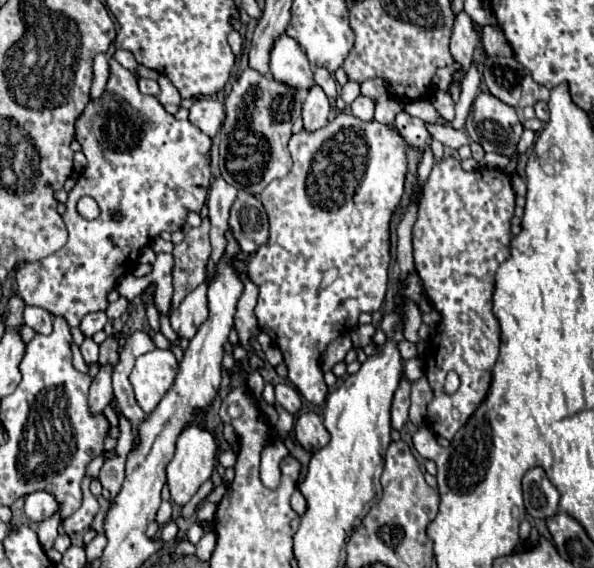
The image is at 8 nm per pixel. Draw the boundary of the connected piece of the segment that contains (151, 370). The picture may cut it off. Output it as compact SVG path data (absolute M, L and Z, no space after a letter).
M154 349L136 359L136 365L130 373L130 383L144 413L152 413L152 409L156 409L160 399L174 385L176 373L178 361L170 351Z

